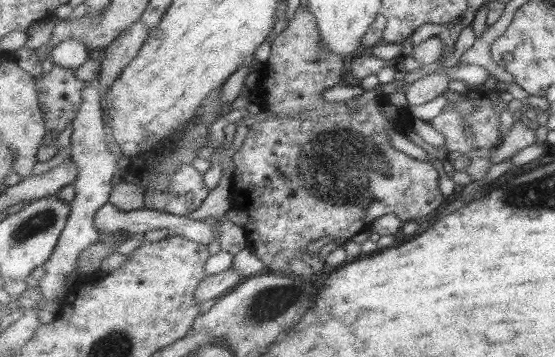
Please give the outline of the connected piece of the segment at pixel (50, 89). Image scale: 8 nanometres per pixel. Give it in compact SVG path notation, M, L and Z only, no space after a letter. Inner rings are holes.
M53 67L49 73L36 79L39 103L44 113L48 131L62 133L68 124L73 124L82 110L86 81L76 77L74 69L64 71L64 67Z

